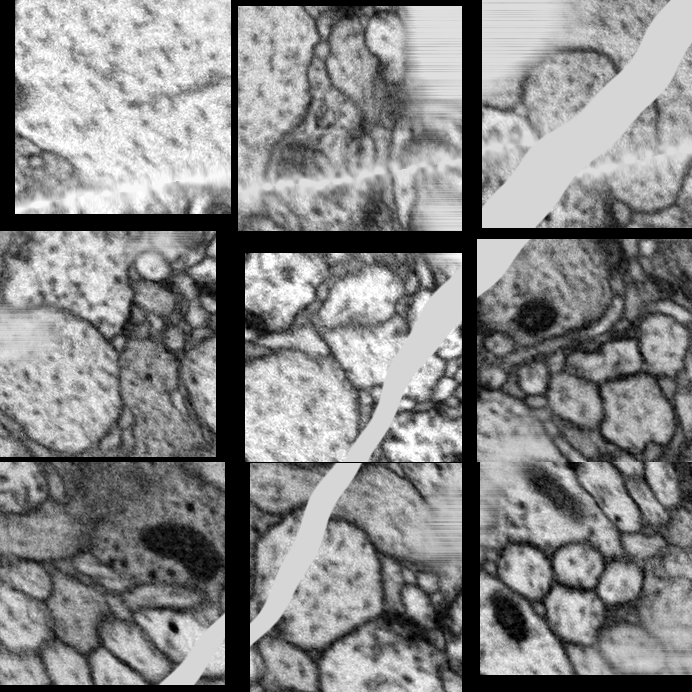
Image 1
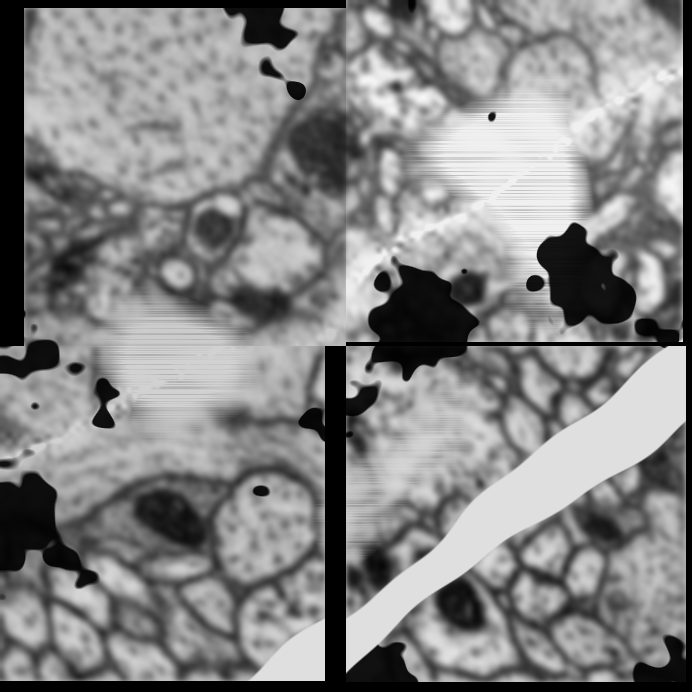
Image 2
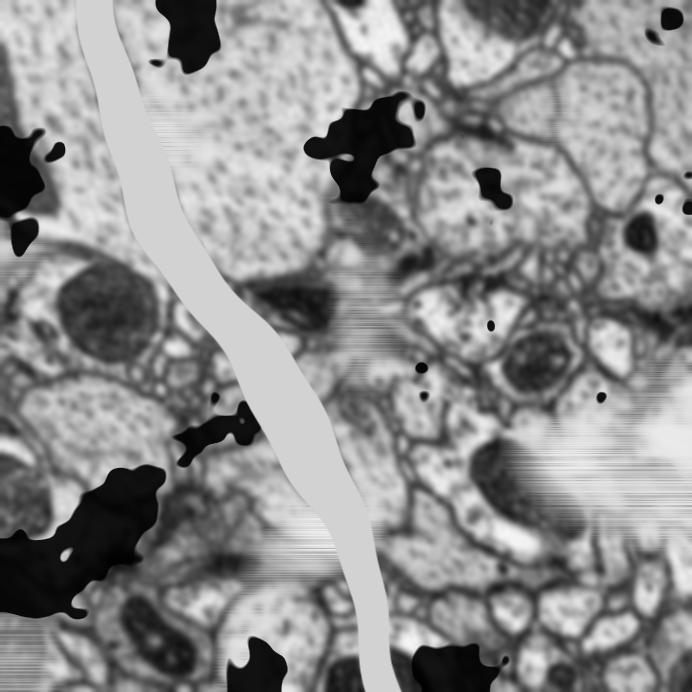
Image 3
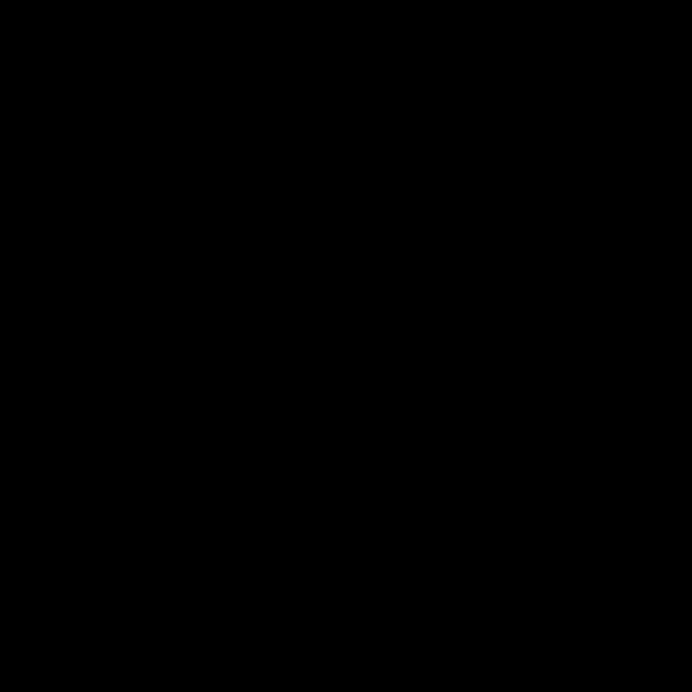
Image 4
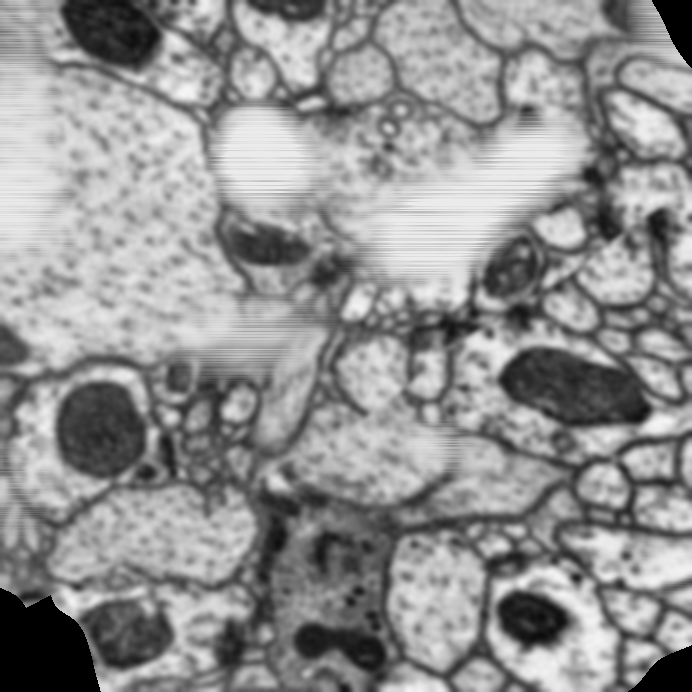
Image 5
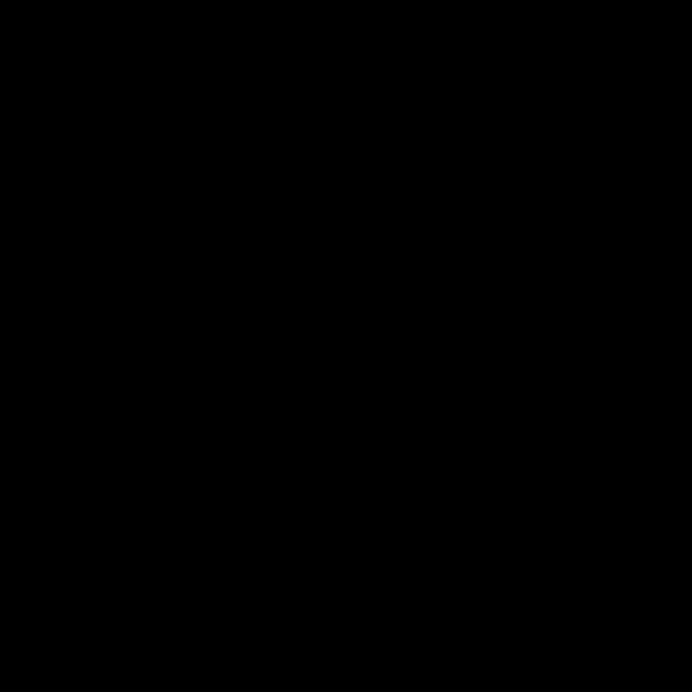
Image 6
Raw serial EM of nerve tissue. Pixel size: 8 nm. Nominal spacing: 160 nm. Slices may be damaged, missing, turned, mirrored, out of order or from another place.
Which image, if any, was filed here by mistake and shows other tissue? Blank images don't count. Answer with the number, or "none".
none

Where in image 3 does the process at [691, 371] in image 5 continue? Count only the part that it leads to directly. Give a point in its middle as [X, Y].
[651, 576]

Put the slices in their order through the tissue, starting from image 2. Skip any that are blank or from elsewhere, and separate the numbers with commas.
2, 1, 5, 3

